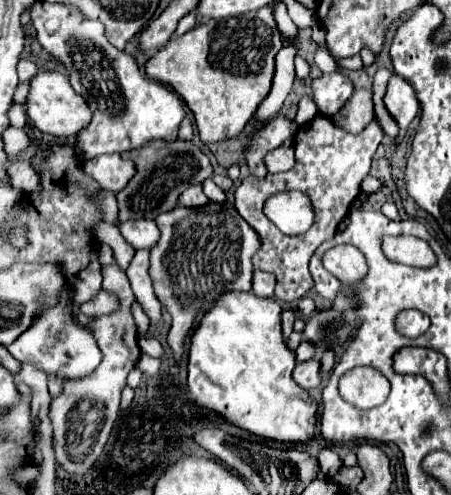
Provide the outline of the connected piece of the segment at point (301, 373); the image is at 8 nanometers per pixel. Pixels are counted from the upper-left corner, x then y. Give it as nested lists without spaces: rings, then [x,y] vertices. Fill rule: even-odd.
[[[317,357],[297,363],[293,371],[293,379],[303,387],[303,389],[315,389],[321,385],[321,361]]]

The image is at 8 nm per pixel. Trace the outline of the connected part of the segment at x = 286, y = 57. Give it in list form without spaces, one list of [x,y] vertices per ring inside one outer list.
[[[295,45],[283,47],[277,57],[275,57],[275,75],[273,75],[273,85],[271,91],[267,95],[267,99],[259,105],[257,109],[257,119],[259,123],[271,119],[277,115],[277,111],[281,109],[283,101],[287,99],[287,95],[291,93],[293,87],[293,79],[295,79],[295,67],[293,67],[293,57],[297,53]]]

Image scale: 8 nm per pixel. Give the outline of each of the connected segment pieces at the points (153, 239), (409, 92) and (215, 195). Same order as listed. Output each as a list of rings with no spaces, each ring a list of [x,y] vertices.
[[[151,219],[121,223],[119,231],[133,249],[149,249],[159,241],[159,229]]]
[[[393,75],[387,85],[387,93],[385,93],[385,107],[399,123],[399,137],[395,139],[399,143],[407,131],[407,125],[417,117],[417,111],[419,111],[419,101],[411,85]]]
[[[207,179],[207,183],[203,183],[203,191],[205,191],[205,195],[213,201],[213,203],[225,203],[225,191],[223,189],[219,189],[215,183],[213,183],[213,179]]]

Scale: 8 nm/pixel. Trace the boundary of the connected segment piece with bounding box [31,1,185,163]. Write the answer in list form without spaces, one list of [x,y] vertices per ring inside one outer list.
[[[35,1],[31,7],[31,23],[37,29],[39,43],[57,57],[71,79],[71,87],[87,101],[93,119],[77,133],[75,153],[85,163],[105,153],[125,153],[141,149],[149,141],[177,141],[185,107],[175,91],[159,81],[147,79],[135,59],[115,49],[103,35],[99,21],[87,21],[75,7]]]

